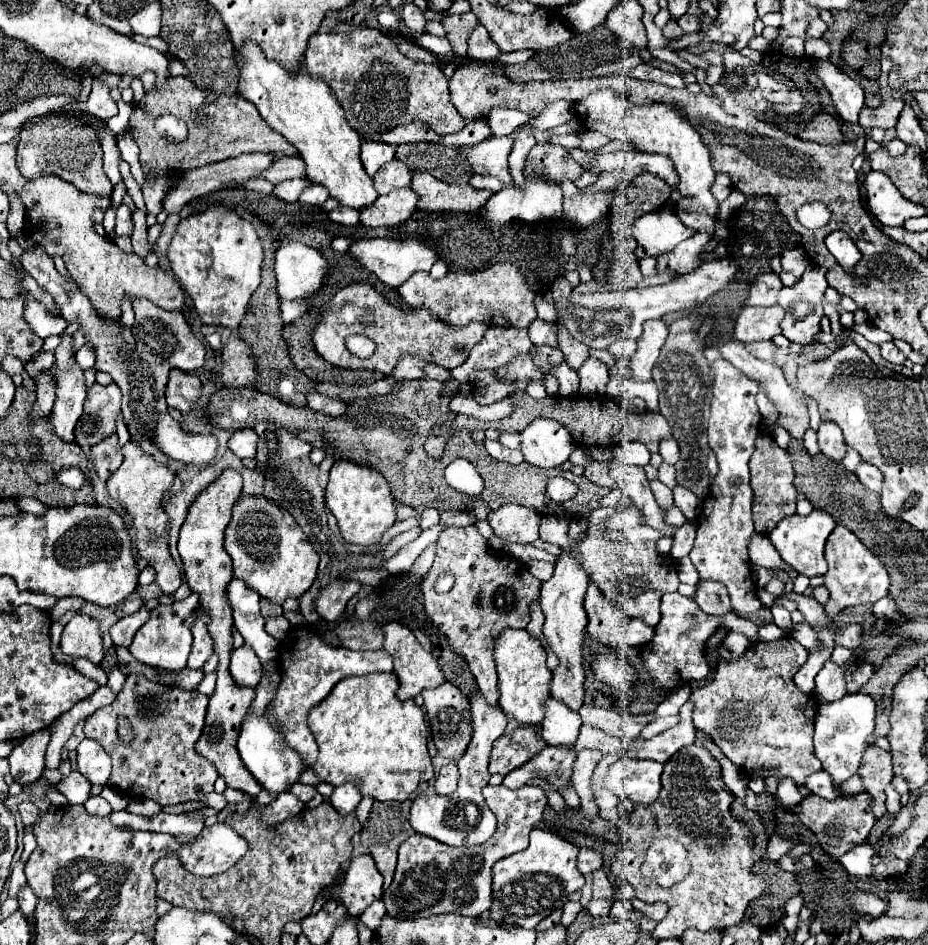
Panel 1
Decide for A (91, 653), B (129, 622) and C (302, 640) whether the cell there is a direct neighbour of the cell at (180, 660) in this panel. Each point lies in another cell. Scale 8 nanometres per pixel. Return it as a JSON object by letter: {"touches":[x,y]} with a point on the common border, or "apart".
{"A":"apart","B":{"touches":[139,628]},"C":"apart"}

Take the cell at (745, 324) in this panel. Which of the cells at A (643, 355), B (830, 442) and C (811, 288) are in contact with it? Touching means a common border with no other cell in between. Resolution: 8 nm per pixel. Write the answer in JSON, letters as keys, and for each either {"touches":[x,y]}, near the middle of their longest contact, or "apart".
{"A":"apart","B":"apart","C":{"touches":[782,317]}}

